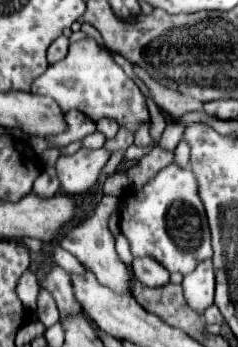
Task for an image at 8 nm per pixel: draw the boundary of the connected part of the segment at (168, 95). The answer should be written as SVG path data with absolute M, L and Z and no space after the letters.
M133 65L134 70L139 78L145 82L145 86L149 88L153 100L157 102L157 106L161 110L165 110L169 116L181 116L185 112L195 112L195 110L201 110L201 102L191 98L191 96L183 96L181 92L175 92L175 90L169 90L169 88L163 88L159 82L151 80L151 76L147 76L147 72L141 69L138 65Z

